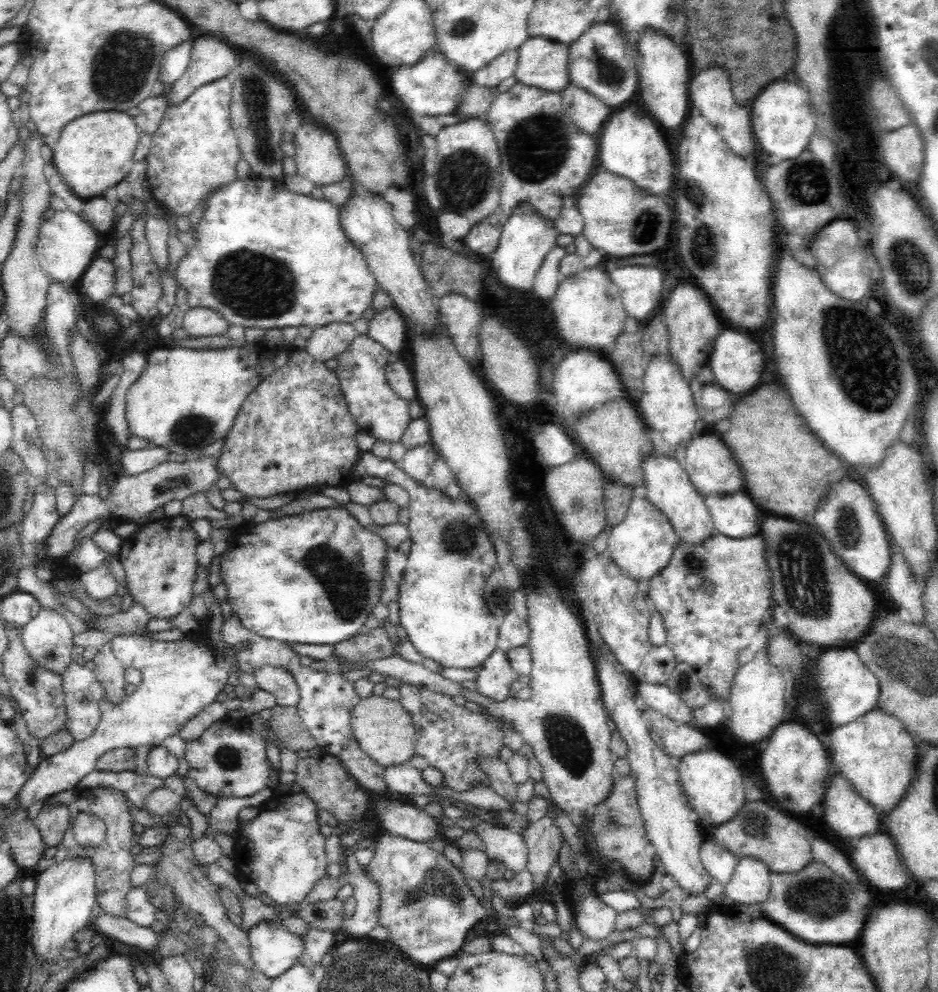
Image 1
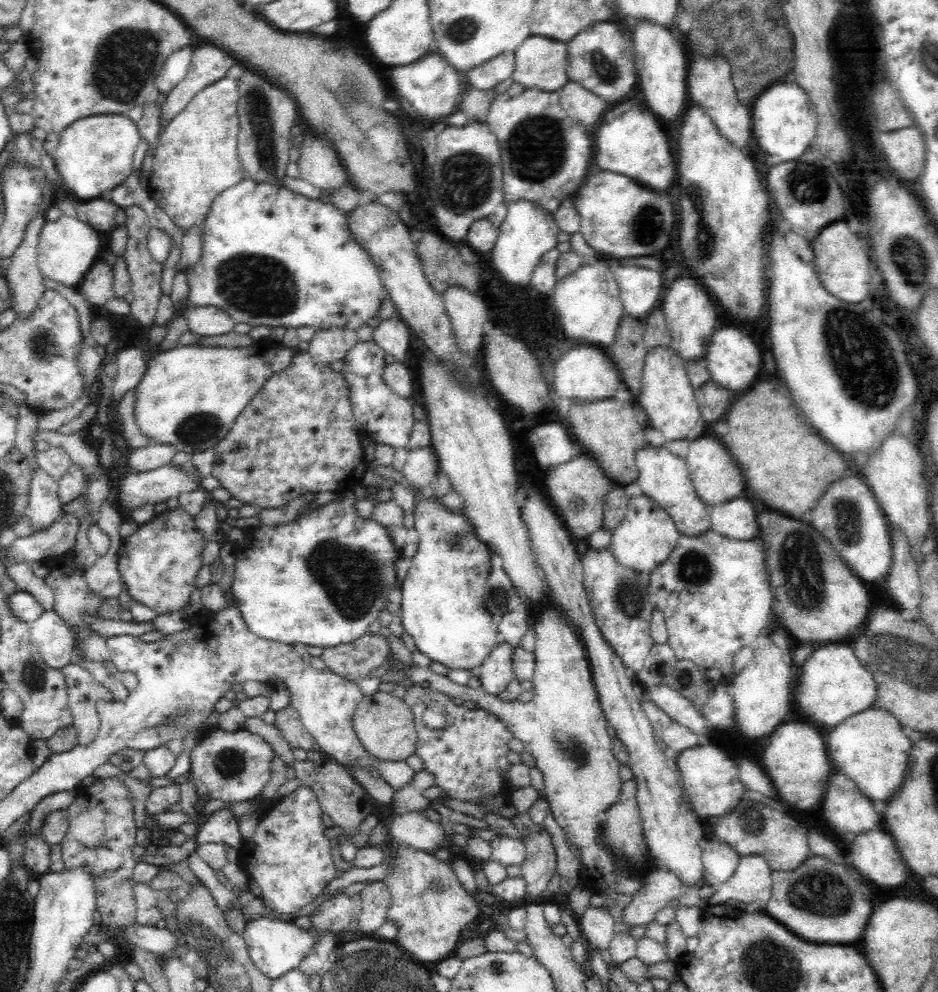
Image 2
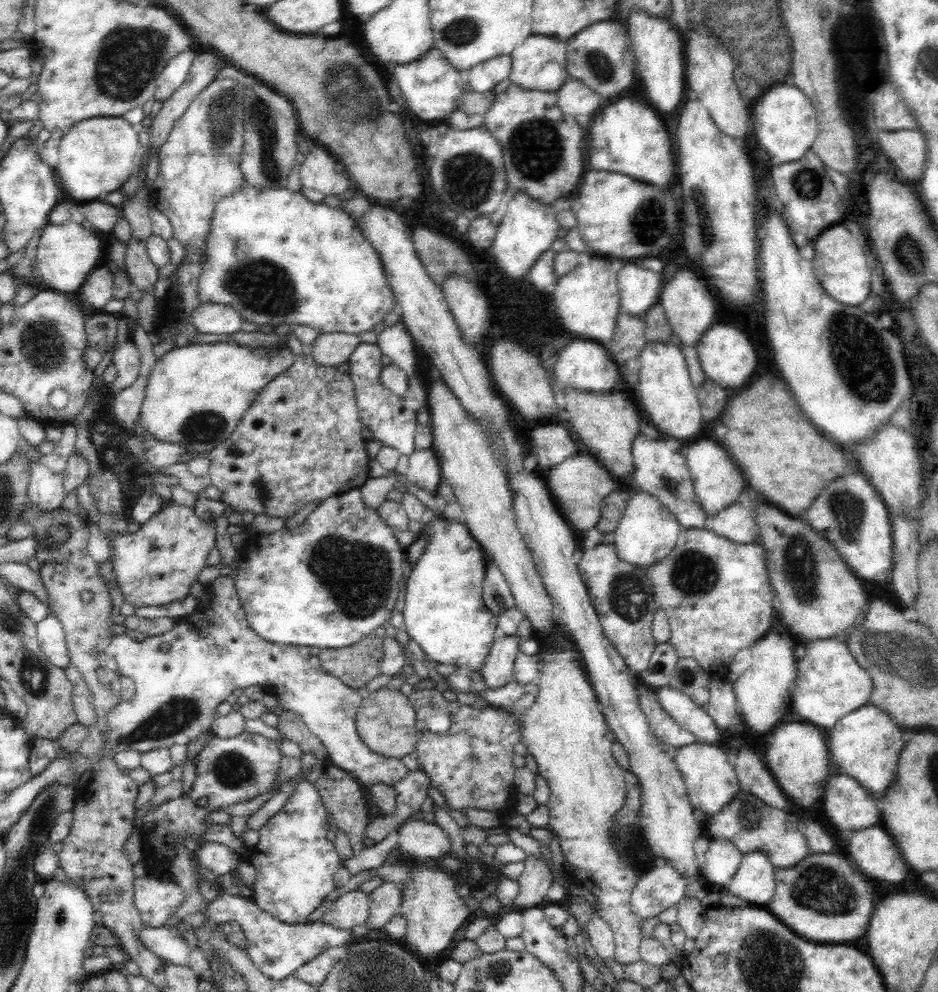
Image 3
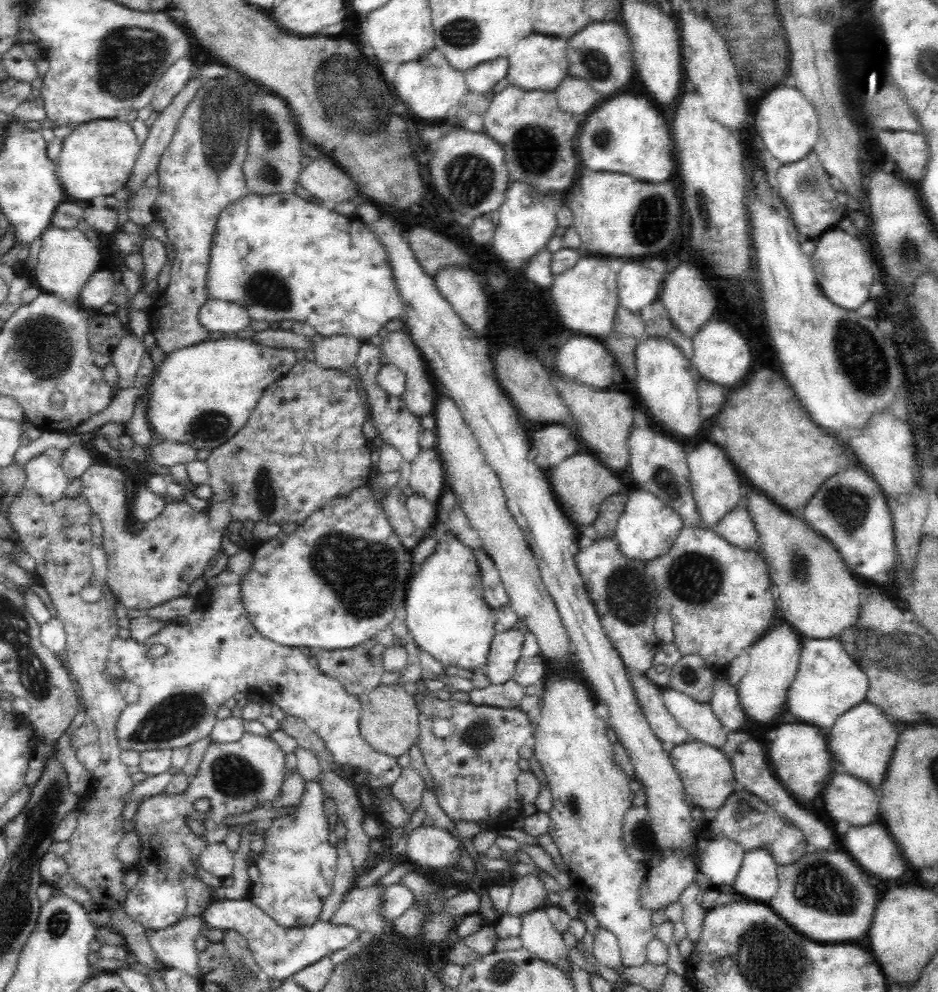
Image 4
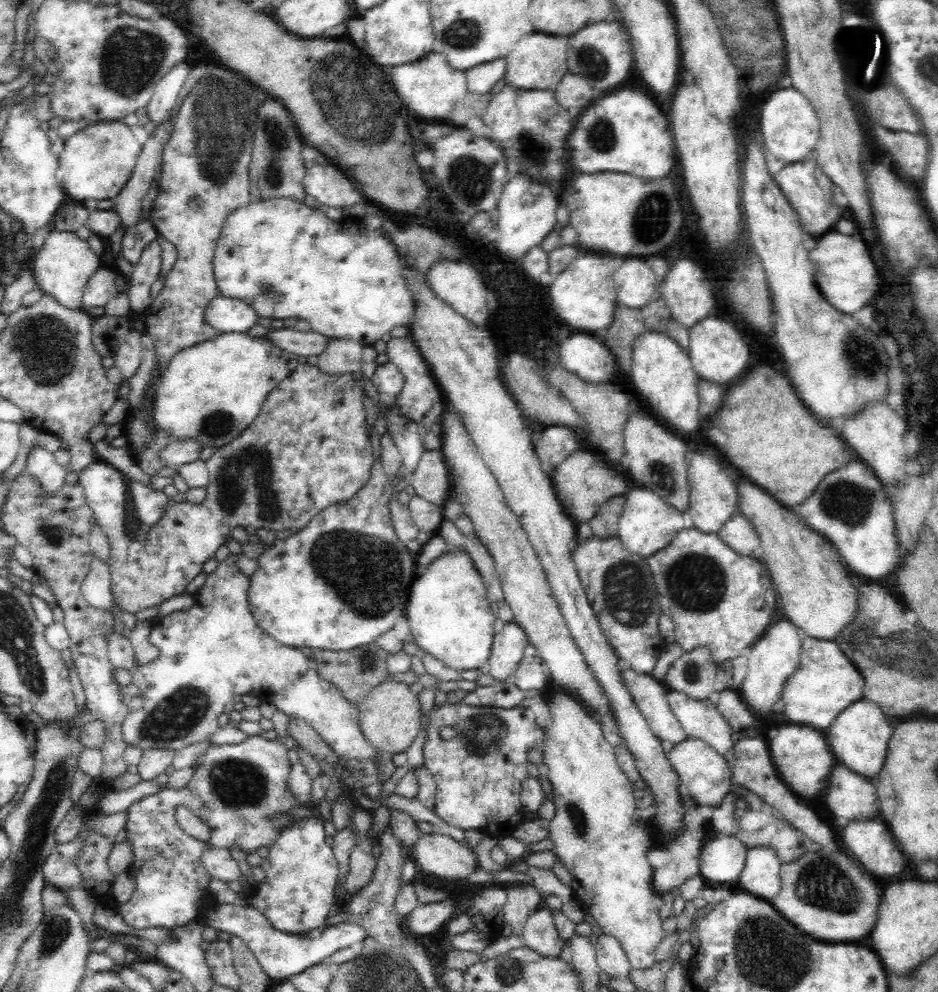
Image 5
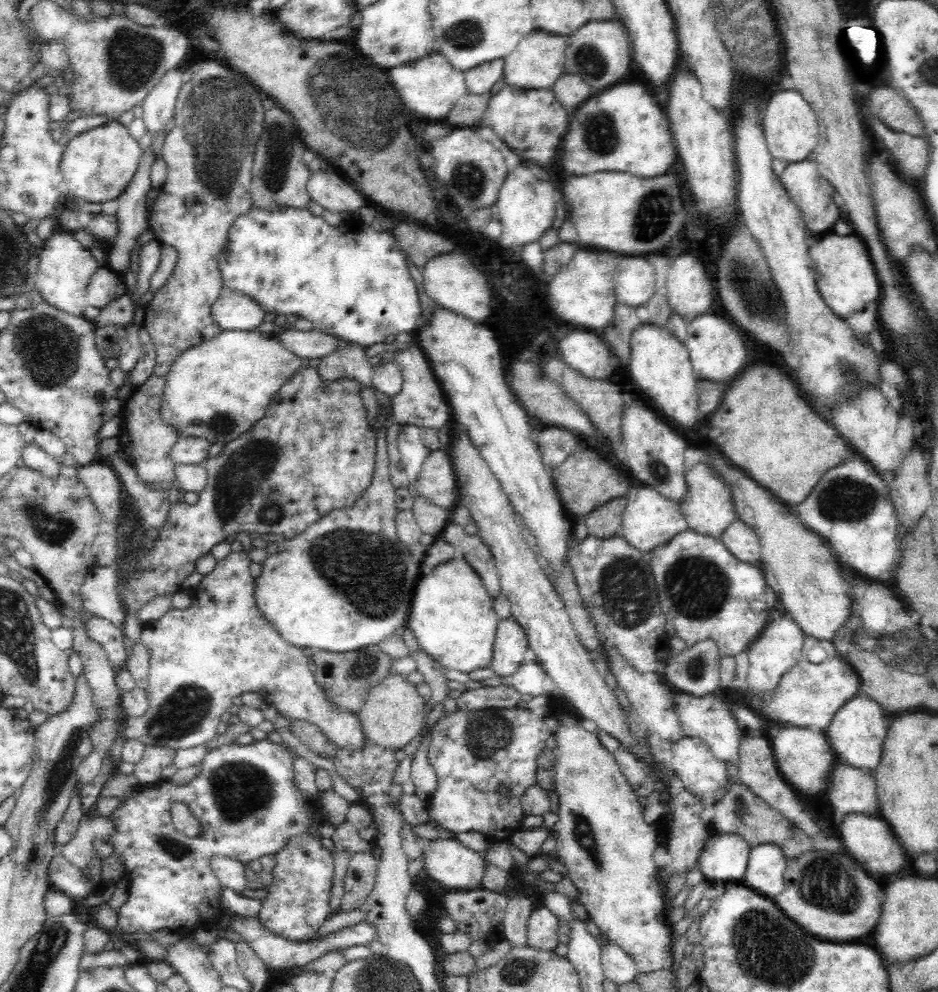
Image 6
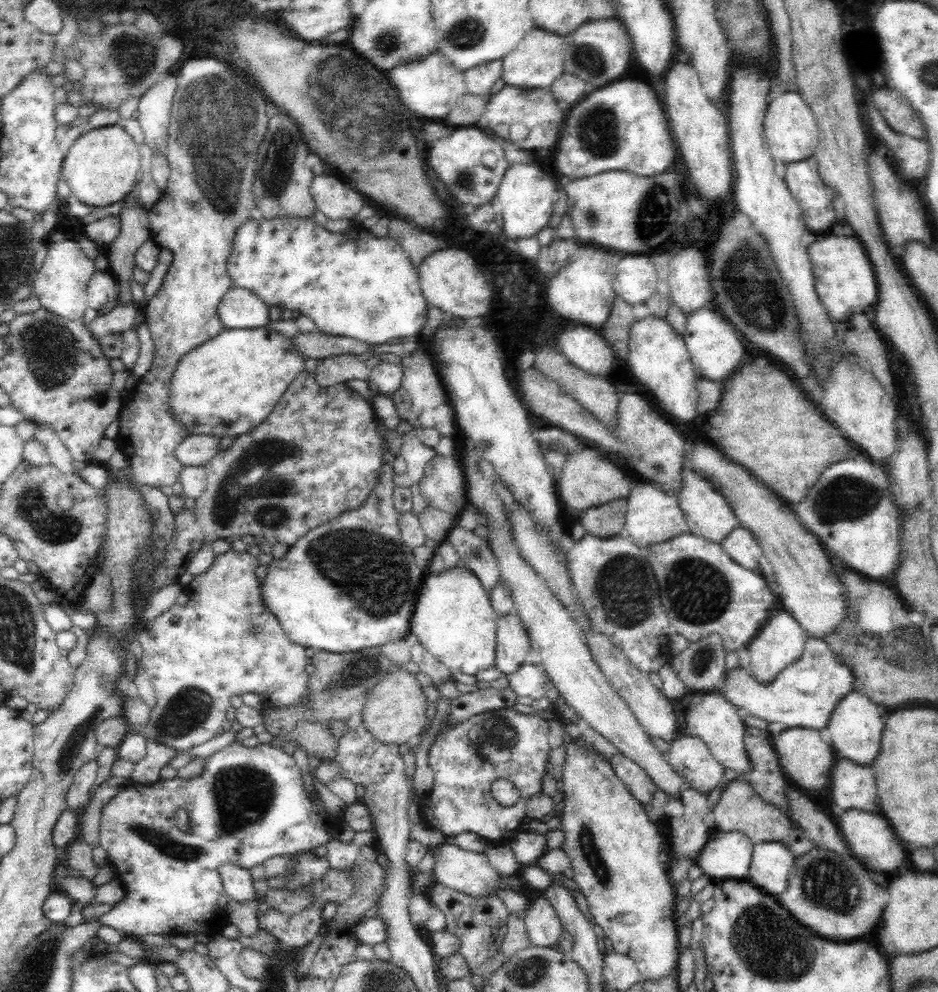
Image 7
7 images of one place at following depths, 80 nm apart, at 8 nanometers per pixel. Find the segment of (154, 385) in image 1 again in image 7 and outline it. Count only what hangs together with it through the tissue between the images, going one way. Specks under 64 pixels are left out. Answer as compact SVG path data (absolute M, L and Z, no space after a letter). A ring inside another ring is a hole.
M271 328L224 329L203 345L186 353L176 365L169 394L172 413L192 434L214 435L220 440L247 434L268 419L287 388L300 373L306 371L306 359L288 337Z

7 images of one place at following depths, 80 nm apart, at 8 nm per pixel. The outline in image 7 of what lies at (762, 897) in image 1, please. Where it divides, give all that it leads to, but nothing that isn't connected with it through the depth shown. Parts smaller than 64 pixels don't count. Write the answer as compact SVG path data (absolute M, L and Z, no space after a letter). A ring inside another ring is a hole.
M766 841L755 844L745 880L756 884L756 887L760 887L768 895L784 894L796 858L798 856L792 854L783 842Z

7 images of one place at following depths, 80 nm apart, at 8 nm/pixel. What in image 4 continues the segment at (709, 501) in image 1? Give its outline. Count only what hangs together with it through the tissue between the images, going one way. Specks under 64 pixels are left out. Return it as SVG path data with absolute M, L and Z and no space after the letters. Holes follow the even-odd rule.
M733 508L714 529L721 538L741 550L759 548L759 534L746 508Z

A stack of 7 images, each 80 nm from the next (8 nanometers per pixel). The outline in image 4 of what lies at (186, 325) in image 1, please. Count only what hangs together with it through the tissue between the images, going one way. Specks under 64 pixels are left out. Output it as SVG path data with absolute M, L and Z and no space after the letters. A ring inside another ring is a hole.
M209 298L199 310L199 321L210 332L240 332L251 321L249 312L235 302Z

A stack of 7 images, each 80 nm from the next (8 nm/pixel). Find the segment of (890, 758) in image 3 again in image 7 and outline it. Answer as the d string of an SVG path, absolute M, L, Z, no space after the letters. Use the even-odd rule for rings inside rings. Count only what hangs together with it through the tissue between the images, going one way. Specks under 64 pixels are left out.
M852 690L844 694L828 720L826 728L830 732L832 745L840 756L853 760L858 764L870 766L880 750L880 740L884 728L883 708L870 700L867 694Z

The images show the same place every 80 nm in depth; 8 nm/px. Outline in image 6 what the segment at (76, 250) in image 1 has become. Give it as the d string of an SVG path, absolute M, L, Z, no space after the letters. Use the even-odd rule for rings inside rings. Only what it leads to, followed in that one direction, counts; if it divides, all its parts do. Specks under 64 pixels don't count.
M56 232L41 243L40 249L40 264L34 279L34 288L38 290L42 300L56 309L72 315L82 315L87 307L86 287L90 277L99 269L90 249L82 247L72 234Z

